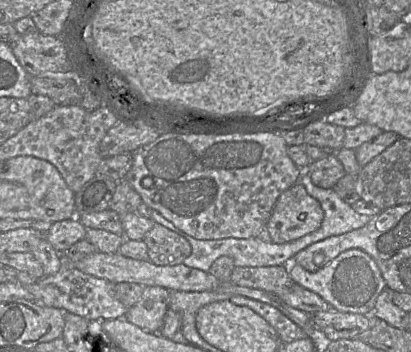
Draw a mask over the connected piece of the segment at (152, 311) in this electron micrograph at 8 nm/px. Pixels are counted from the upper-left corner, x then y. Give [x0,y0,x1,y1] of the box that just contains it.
[125,286,169,333]

